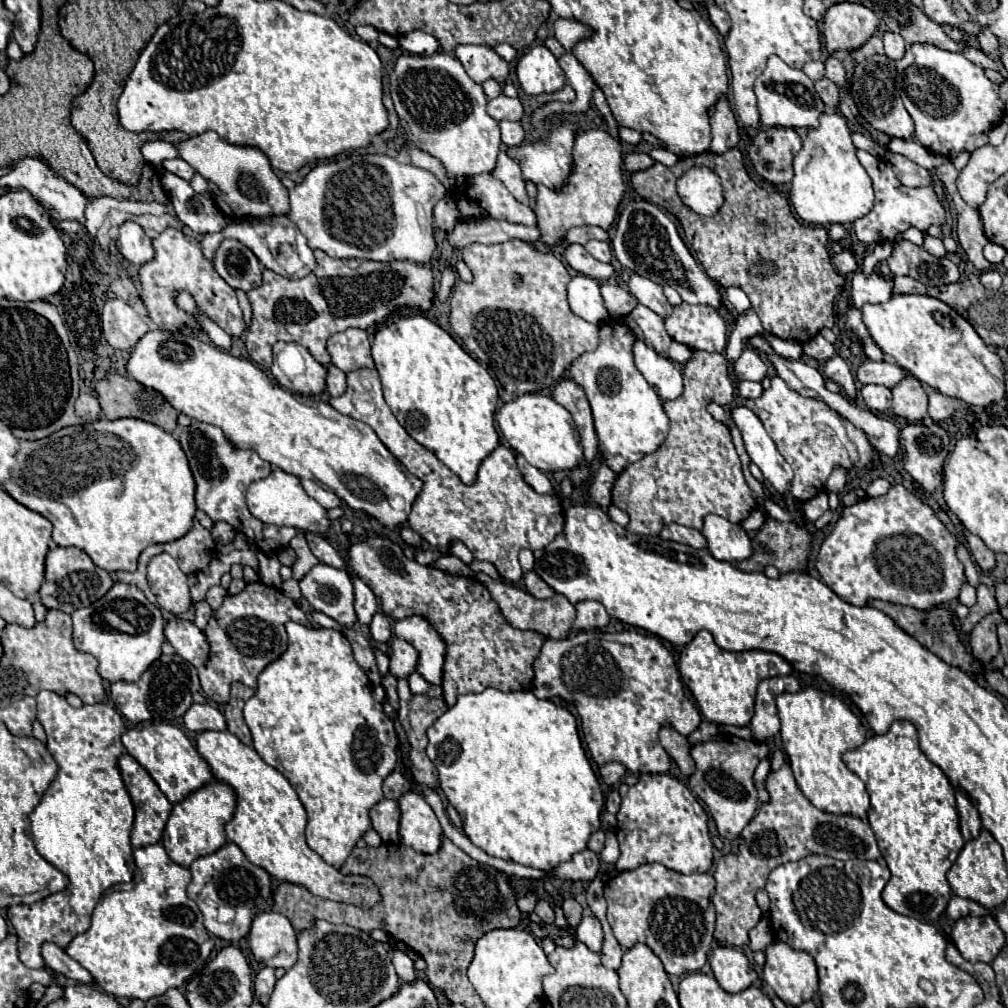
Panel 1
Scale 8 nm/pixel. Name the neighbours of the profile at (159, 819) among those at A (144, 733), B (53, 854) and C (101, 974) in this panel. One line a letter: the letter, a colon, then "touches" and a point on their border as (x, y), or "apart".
A: touches (150, 776)
B: touches (130, 799)
C: touches (147, 844)

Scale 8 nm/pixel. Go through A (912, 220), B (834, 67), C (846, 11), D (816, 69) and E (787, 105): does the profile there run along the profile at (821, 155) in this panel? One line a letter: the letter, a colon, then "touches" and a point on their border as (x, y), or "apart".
A: touches (871, 185)
B: apart
C: apart
D: apart
E: touches (818, 122)

